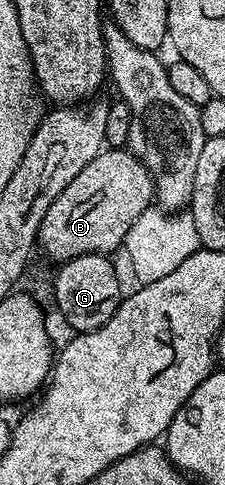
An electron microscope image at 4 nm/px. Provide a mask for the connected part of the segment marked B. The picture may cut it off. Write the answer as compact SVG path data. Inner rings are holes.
M105 148L101 153L55 196L55 204L47 208L47 216L43 216L43 224L39 224L37 233L37 246L50 258L54 264L70 262L79 256L88 254L112 255L125 245L125 237L131 231L135 220L142 216L143 212L150 209L155 202L155 187L153 177L149 175L147 168L127 148Z

